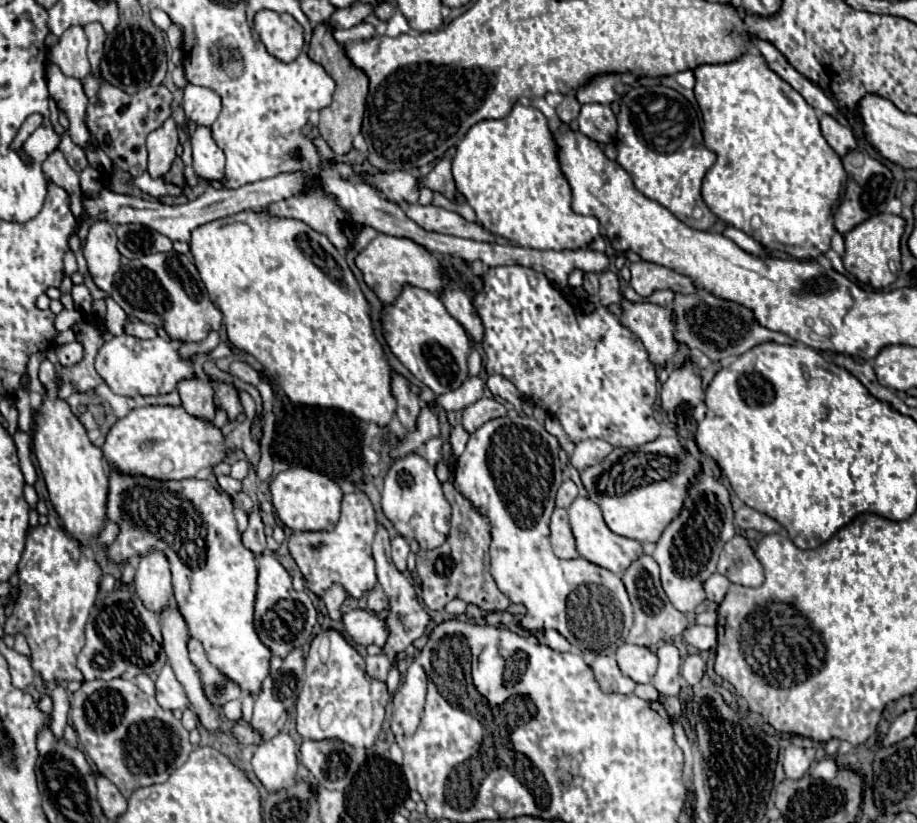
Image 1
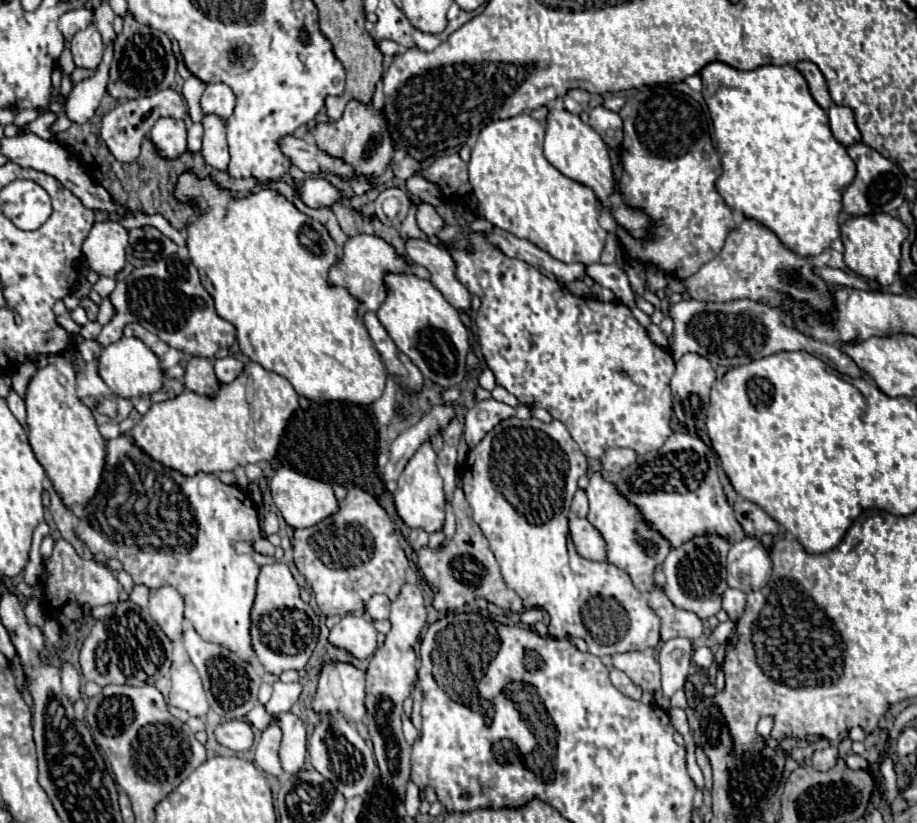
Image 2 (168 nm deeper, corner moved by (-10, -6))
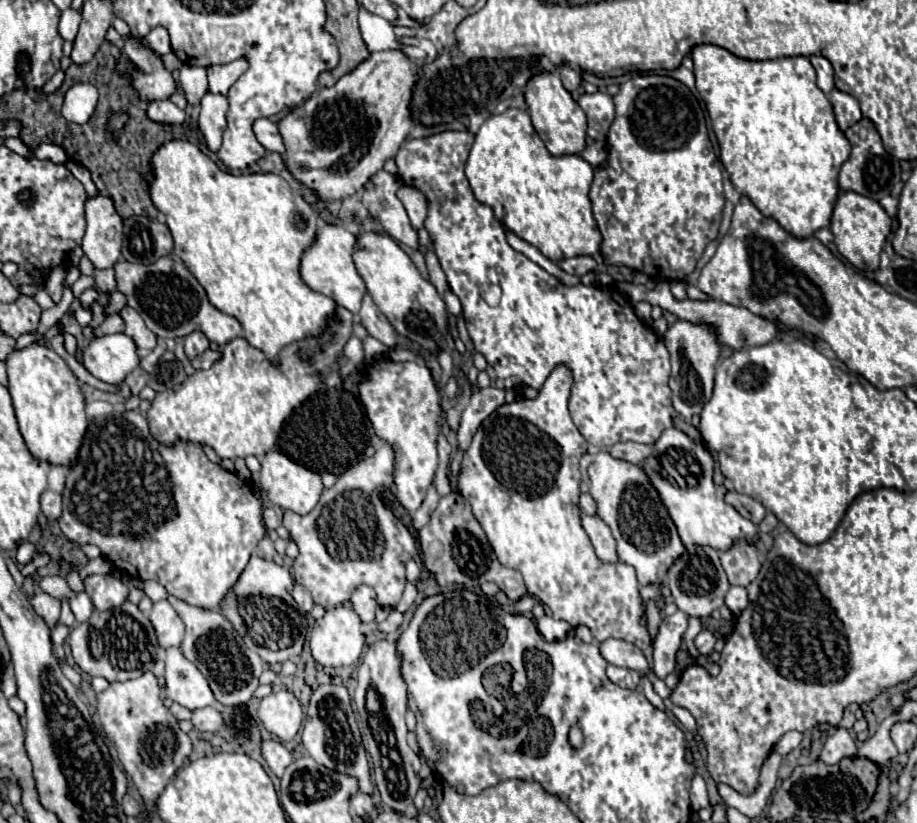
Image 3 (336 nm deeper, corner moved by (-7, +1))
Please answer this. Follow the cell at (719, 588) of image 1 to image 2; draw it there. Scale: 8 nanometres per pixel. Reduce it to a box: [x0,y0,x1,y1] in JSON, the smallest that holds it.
[723,589,745,621]

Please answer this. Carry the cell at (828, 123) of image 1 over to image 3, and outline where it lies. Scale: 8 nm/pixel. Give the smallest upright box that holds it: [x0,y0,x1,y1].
[828,90,862,132]

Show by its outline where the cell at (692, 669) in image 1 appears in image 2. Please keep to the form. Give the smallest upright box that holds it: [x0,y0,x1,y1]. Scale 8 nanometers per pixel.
[693,645,713,667]

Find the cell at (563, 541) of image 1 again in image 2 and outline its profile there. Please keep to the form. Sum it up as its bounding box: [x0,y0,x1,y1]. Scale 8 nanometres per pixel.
[569,515,607,561]

